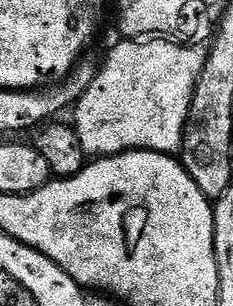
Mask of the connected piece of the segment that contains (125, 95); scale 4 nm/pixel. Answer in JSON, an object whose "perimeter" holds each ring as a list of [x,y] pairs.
{"perimeter":[[[125,38],[117,44],[109,52],[109,57],[106,58],[105,64],[100,65],[97,77],[91,82],[91,86],[84,92],[80,100],[75,105],[75,113],[77,112],[77,120],[75,119],[75,127],[79,138],[83,142],[86,157],[89,158],[104,158],[106,156],[119,156],[122,152],[130,150],[148,150],[151,152],[163,152],[166,154],[176,153],[176,148],[180,149],[185,142],[185,123],[189,121],[189,111],[191,110],[191,102],[193,95],[197,89],[197,79],[205,65],[207,55],[206,49],[188,48],[185,44],[172,44],[169,40],[159,40],[160,38]]]}

